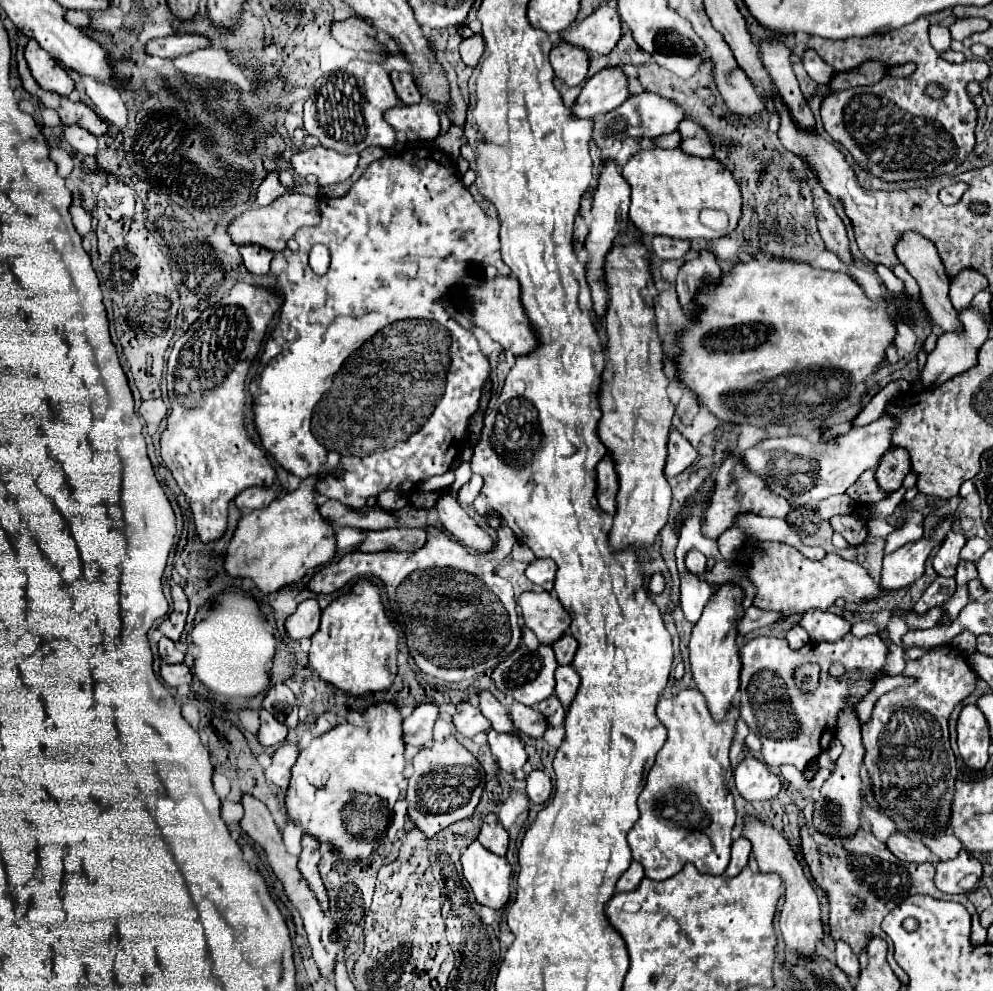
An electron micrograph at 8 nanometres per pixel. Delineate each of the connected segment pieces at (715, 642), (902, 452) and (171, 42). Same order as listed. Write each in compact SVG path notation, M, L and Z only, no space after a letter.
M721 585L719 591L707 603L701 619L693 627L689 641L689 663L697 691L705 697L707 709L715 721L723 721L733 707L735 695L739 691L739 649L737 649L737 629L735 623L743 617L741 607L743 591L733 585Z
M891 447L885 451L885 457L881 457L875 479L887 493L901 487L905 475L911 471L909 465L909 453L903 447Z
M169 35L145 43L147 55L157 55L163 59L175 59L203 47L207 47L207 39L201 35Z

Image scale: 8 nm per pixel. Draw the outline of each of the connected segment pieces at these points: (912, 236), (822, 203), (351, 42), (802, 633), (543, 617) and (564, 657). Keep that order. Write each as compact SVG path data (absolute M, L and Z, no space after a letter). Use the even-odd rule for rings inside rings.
M905 233L905 237L897 243L895 251L897 251L899 261L905 265L905 269L917 279L917 283L921 287L921 301L927 307L933 323L939 325L947 333L961 333L963 323L959 319L959 313L955 311L955 307L949 301L949 277L945 273L945 267L941 265L935 245L931 241L925 241L925 237L921 237L919 233Z
M807 171L807 177L809 177L809 183L813 185L817 227L819 227L823 241L825 241L825 247L841 259L845 269L849 269L849 267L853 267L853 255L851 255L851 249L849 249L847 229L845 229L843 221L839 219L839 215L835 213L835 209L831 205L831 197L821 189L821 185L817 185L811 171Z
M351 15L349 19L343 21L333 21L331 25L331 35L335 41L347 49L355 51L375 51L381 55L387 55L387 49L375 41L377 29L369 25L363 17Z
M791 627L785 633L785 637L787 637L791 649L801 649L801 645L805 645L809 641L809 635L807 635L807 631L803 627Z
M527 591L521 593L517 603L521 607L525 627L529 627L543 645L551 645L569 629L571 617L569 613L565 613L565 609L561 609L561 603L553 593Z
M565 633L561 639L557 639L553 645L553 651L555 651L555 657L557 657L557 663L559 665L569 665L571 659L573 659L573 653L577 651L577 641L571 633Z

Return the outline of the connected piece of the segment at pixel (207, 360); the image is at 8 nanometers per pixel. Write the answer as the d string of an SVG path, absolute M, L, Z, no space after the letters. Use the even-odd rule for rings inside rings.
M235 283L235 287L219 303L205 309L201 317L191 325L191 329L175 341L167 361L165 379L169 417L167 427L161 433L161 459L189 501L201 543L221 539L227 529L229 503L233 497L237 497L237 493L249 487L271 487L275 479L275 469L271 467L269 459L255 443L251 443L243 427L243 405L247 371L279 305L281 297L277 291L267 291L263 287L253 287L247 283Z

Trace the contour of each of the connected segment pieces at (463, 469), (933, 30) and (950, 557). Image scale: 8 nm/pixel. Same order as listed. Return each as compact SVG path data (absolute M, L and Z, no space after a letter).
M470 460L463 462L456 469L456 480L449 486L450 491L457 492L467 481L469 481L471 475Z
M931 25L931 27L929 27L929 37L931 37L931 47L933 47L937 53L949 51L951 35L949 35L949 29L947 29L947 27Z
M949 531L941 549L937 551L935 559L933 559L933 569L937 571L937 575L941 577L953 577L957 563L959 563L959 553L965 545L965 537L961 533Z

